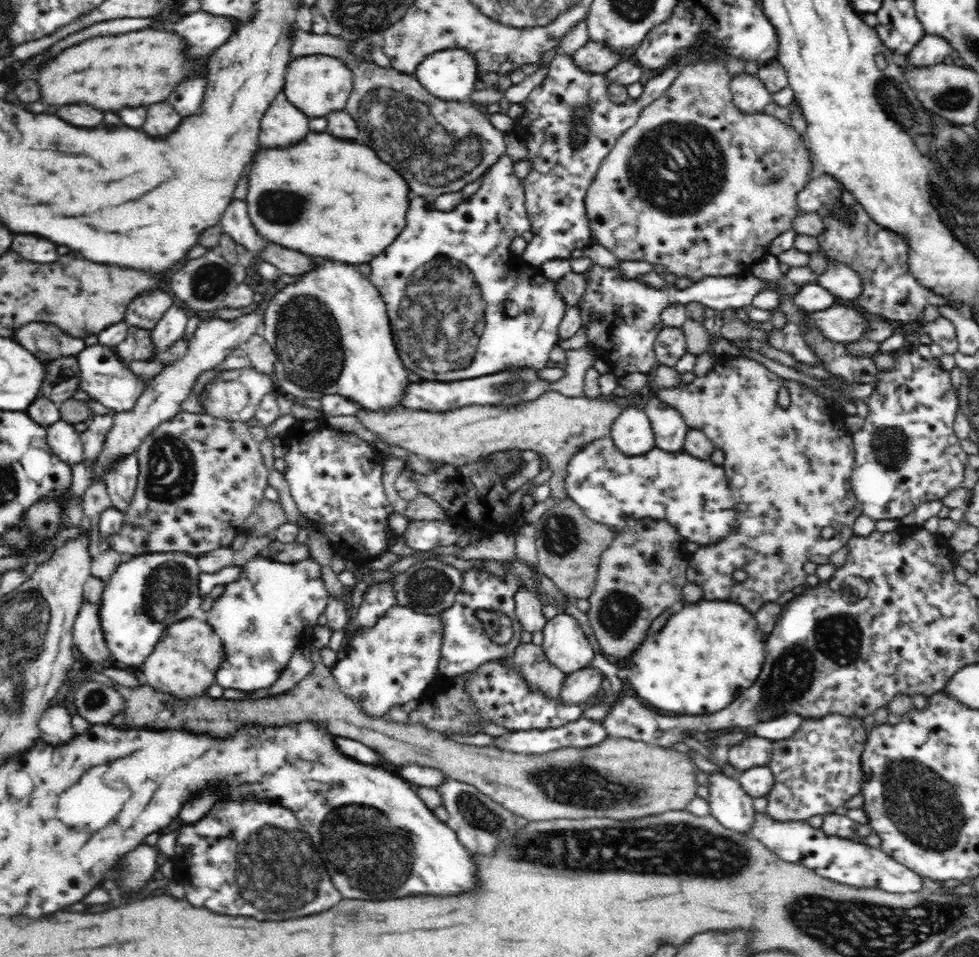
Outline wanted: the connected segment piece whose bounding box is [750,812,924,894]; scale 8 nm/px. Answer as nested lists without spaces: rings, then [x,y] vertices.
[[[756,812],[756,822],[750,836],[762,840],[778,858],[802,864],[838,884],[856,888],[880,888],[890,894],[912,894],[924,890],[924,878],[920,874],[912,872],[912,869],[884,853],[882,849],[864,846],[856,843],[856,840],[827,835],[807,821],[776,822],[764,812]]]

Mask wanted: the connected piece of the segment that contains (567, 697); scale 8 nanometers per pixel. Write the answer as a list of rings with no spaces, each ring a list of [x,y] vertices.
[[[590,666],[584,671],[572,672],[565,675],[557,700],[565,706],[580,706],[595,696],[601,688],[604,675],[600,670]]]

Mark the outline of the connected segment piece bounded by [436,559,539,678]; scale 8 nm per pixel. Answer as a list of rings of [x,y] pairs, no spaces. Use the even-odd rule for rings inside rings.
[[[476,559],[479,564],[474,564],[471,568],[462,571],[464,575],[464,584],[460,586],[460,590],[455,596],[454,604],[450,605],[446,610],[440,613],[442,621],[444,621],[444,640],[442,644],[442,654],[440,654],[440,665],[436,678],[438,676],[454,676],[460,673],[474,672],[486,662],[492,660],[500,660],[512,656],[514,649],[521,643],[520,634],[522,629],[520,619],[516,617],[514,593],[520,583],[526,583],[526,587],[530,591],[535,592],[535,588],[539,585],[535,582],[533,570],[524,566],[521,560],[516,560],[514,564],[501,564],[504,577],[490,573],[484,568],[486,559]],[[478,610],[489,610],[502,612],[510,618],[513,624],[513,636],[506,644],[496,644],[492,638],[488,638],[482,620],[478,618]]]

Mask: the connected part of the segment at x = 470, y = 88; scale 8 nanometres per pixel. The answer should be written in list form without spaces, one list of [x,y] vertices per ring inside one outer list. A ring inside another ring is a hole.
[[[446,48],[440,52],[434,52],[426,56],[414,73],[416,78],[426,87],[432,95],[444,99],[444,101],[466,102],[468,96],[476,92],[476,82],[480,80],[478,61],[474,53],[464,48]]]

